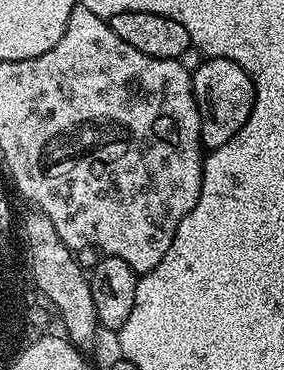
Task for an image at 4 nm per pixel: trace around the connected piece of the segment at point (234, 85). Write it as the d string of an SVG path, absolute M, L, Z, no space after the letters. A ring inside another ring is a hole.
M220 56L204 59L191 72L191 89L199 111L199 142L204 149L220 148L245 126L255 101L255 84L251 76L232 60Z

